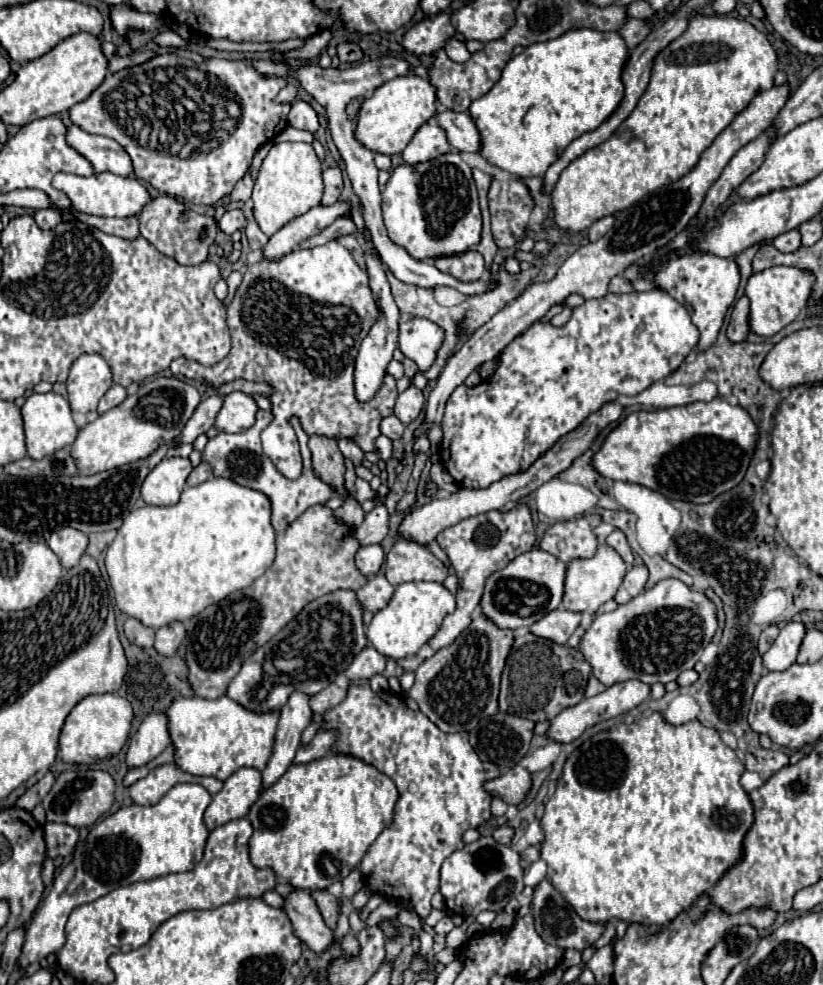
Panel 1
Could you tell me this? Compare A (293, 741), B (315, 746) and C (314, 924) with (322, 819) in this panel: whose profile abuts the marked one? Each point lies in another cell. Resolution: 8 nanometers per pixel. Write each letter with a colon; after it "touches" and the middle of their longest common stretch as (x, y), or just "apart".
A: touches (278, 778)
B: touches (312, 760)
C: touches (303, 890)

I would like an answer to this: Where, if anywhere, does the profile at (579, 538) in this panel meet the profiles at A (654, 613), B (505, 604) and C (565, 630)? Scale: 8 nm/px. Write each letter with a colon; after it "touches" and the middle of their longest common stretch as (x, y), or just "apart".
A: apart
B: touches (551, 553)
C: apart

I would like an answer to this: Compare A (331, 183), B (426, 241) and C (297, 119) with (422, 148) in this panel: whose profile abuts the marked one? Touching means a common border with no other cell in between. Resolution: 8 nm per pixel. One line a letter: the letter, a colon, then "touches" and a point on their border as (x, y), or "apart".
A: apart
B: touches (426, 161)
C: apart

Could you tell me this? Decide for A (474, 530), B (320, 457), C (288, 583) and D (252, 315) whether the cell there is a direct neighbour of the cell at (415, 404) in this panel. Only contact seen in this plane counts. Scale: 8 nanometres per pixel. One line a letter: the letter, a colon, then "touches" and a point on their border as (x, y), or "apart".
A: apart
B: apart
C: apart
D: touches (394, 404)

